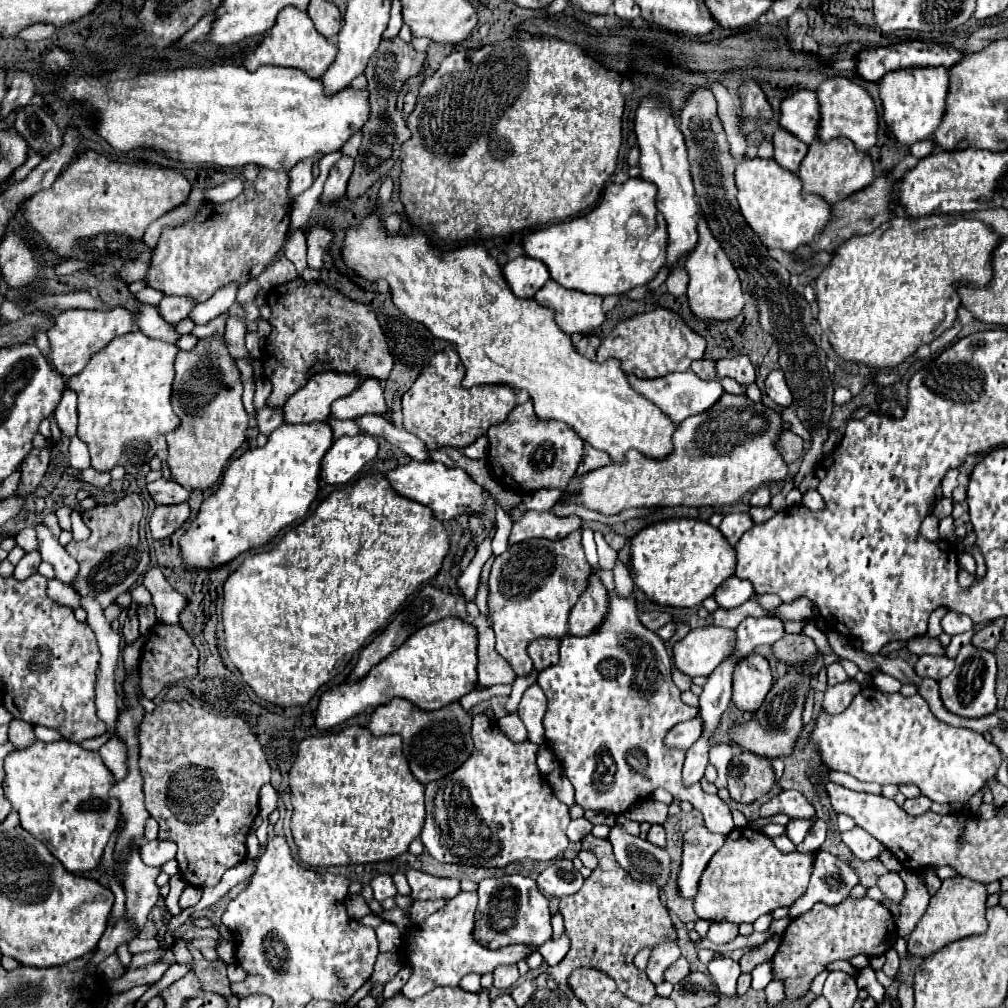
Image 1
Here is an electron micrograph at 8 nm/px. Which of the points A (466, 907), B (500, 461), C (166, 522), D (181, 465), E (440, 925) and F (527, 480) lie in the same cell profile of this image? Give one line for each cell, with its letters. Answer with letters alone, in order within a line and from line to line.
A E
B F
C
D

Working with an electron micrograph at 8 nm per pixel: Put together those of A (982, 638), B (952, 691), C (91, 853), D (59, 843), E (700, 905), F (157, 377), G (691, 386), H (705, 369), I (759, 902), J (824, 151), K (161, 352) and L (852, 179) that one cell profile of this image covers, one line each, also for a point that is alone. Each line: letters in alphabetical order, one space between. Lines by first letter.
A
B
C D
E I
F K
G
H
J L

